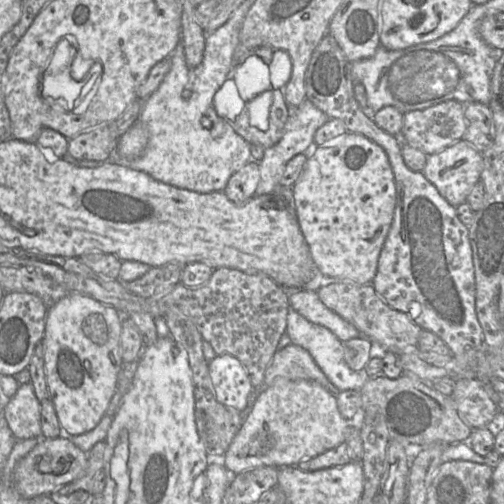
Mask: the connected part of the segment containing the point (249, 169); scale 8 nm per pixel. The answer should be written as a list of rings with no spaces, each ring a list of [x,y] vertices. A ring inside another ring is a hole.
[[[249,161],[230,177],[223,192],[232,202],[244,203],[255,195],[259,181],[259,164]]]

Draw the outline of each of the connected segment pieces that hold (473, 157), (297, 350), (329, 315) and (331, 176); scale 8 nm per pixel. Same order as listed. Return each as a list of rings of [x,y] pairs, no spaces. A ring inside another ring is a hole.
[[[459,140],[441,151],[427,155],[423,175],[437,188],[452,206],[464,203],[468,194],[481,179],[483,170],[482,153],[466,140]]]
[[[290,344],[277,349],[264,375],[264,387],[278,379],[311,380],[319,383],[330,393],[337,395],[337,388],[327,379],[310,354],[302,347]]]
[[[290,290],[289,304],[292,309],[308,321],[324,326],[334,333],[342,342],[352,338],[363,337],[350,322],[330,310],[311,290]]]
[[[349,133],[339,146],[316,147],[292,189],[297,220],[320,274],[371,284],[397,200],[394,173],[385,151],[367,137]]]

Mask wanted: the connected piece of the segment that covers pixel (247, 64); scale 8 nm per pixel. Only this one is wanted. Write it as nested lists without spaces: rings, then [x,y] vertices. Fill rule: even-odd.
[[[251,55],[236,69],[234,82],[239,98],[249,102],[257,95],[271,89],[271,69],[261,58]],[[243,85],[251,87],[247,95],[243,92]]]

